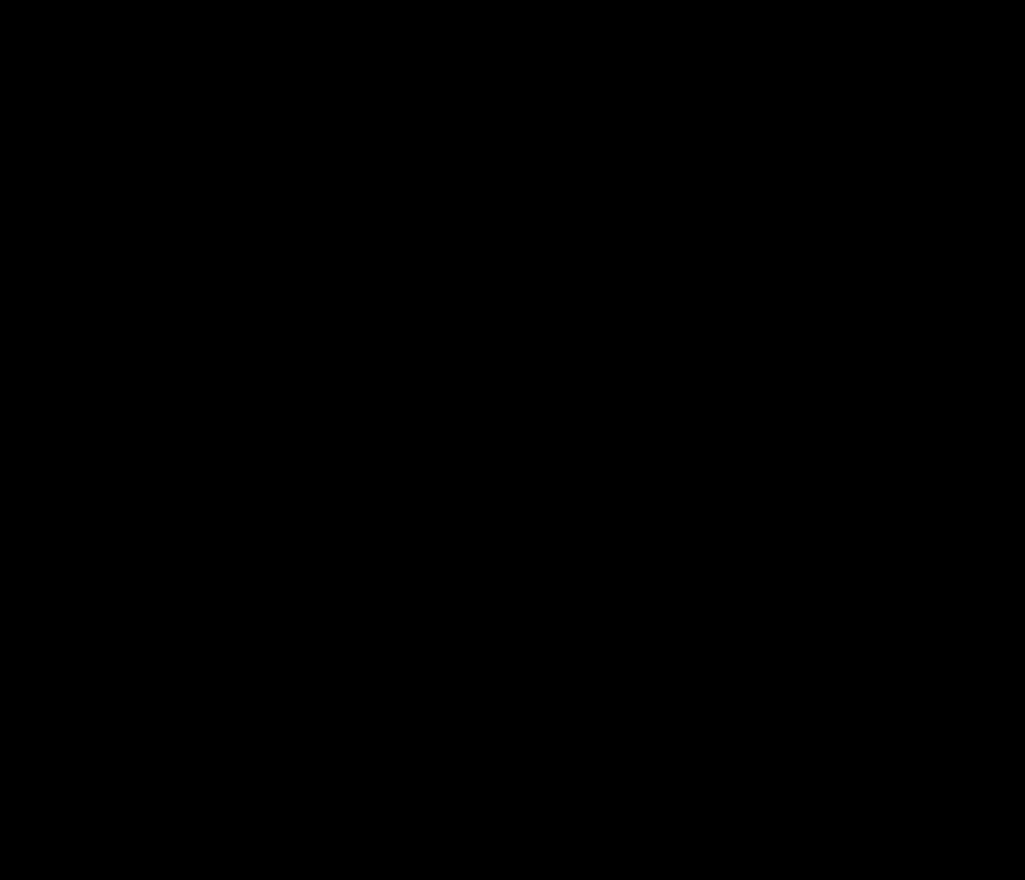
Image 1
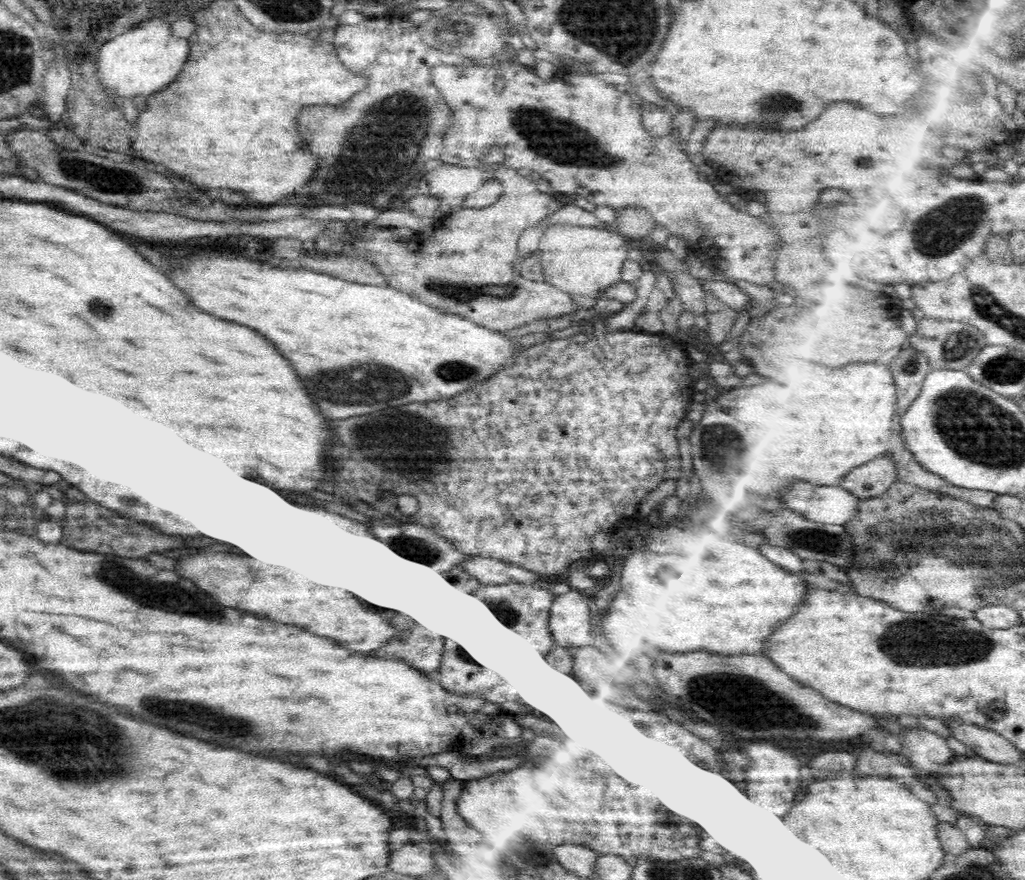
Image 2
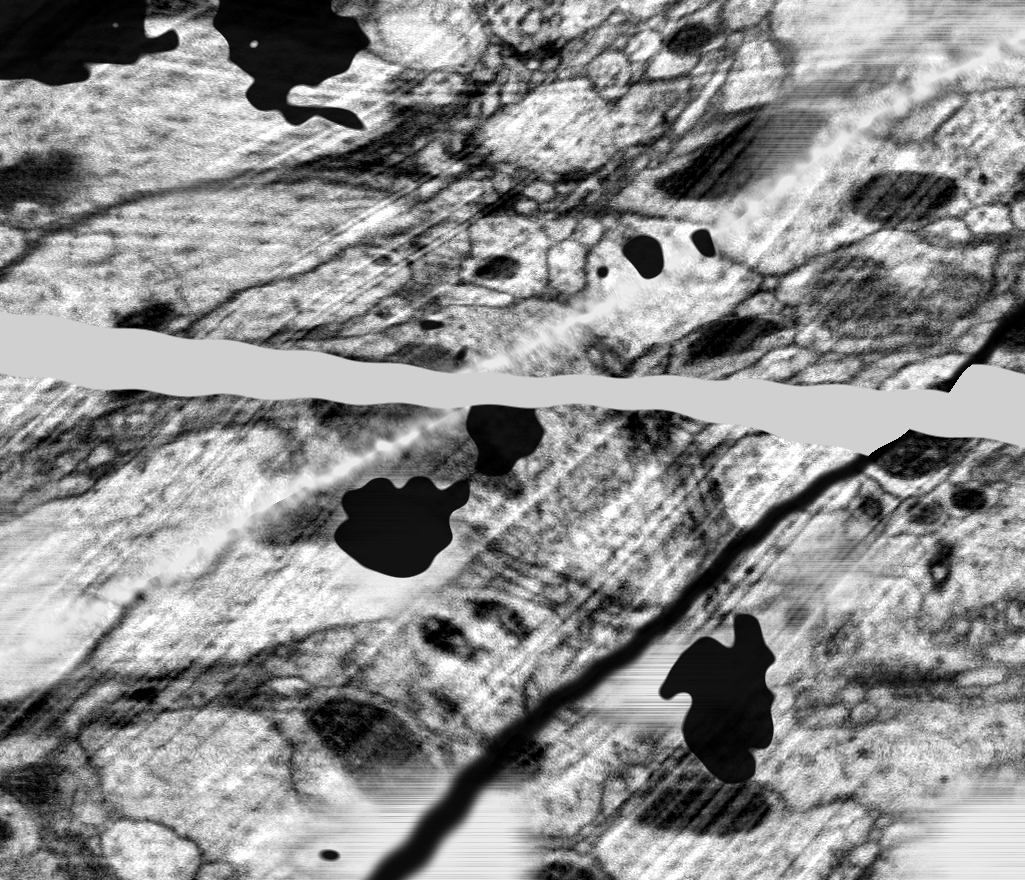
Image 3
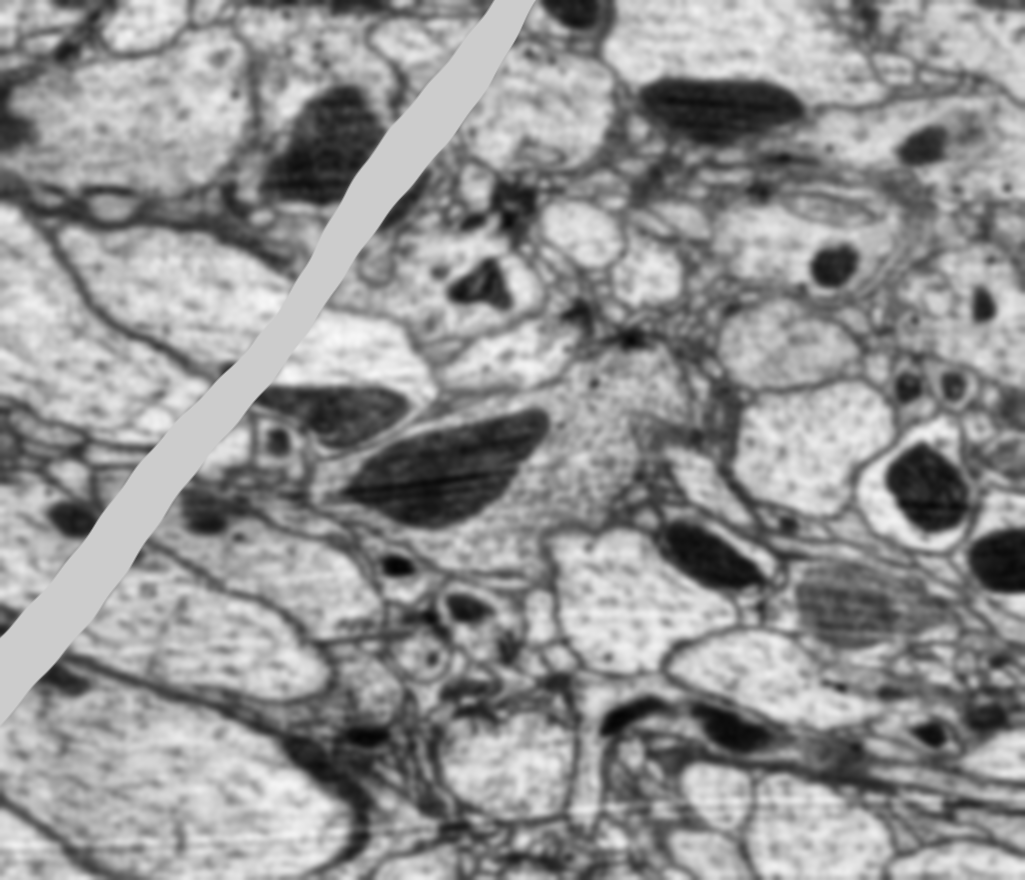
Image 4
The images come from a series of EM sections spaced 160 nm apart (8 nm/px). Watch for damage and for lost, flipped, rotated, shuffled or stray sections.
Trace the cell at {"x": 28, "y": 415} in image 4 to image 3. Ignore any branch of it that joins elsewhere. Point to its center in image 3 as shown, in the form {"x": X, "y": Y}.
{"x": 73, "y": 484}

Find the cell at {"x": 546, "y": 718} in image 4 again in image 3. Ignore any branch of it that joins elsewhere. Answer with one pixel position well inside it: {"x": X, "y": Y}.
{"x": 557, "y": 129}

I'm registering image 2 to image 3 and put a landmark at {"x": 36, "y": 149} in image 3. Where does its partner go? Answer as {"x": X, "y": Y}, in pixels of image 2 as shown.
{"x": 43, "y": 762}

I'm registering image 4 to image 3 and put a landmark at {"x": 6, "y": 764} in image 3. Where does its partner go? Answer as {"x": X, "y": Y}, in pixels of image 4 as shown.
{"x": 4, "y": 129}

